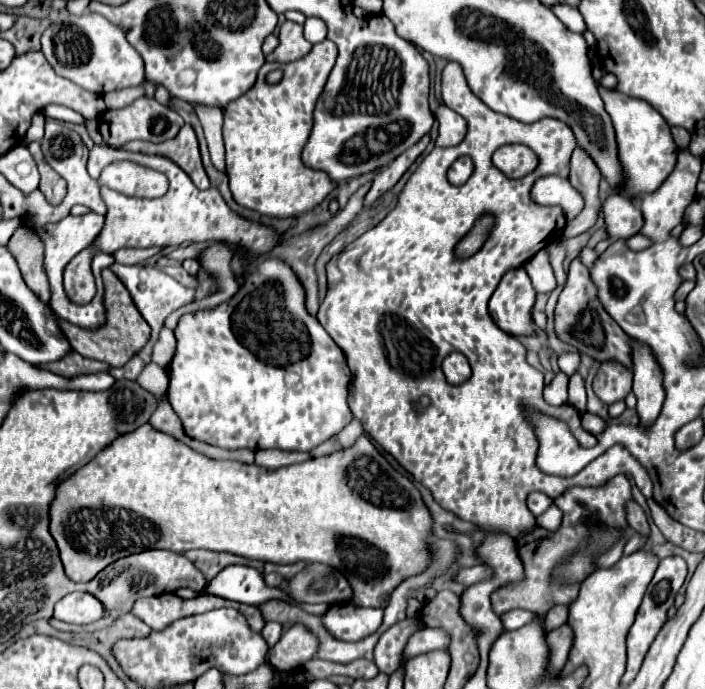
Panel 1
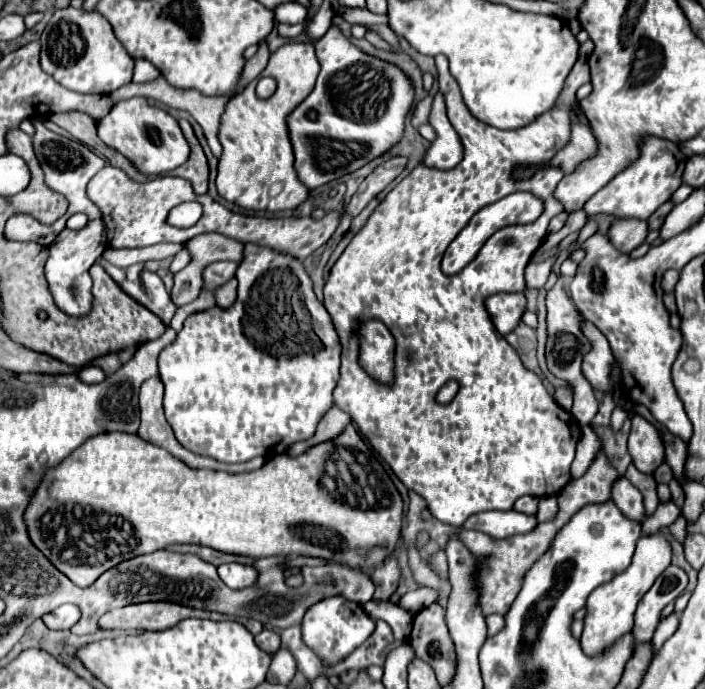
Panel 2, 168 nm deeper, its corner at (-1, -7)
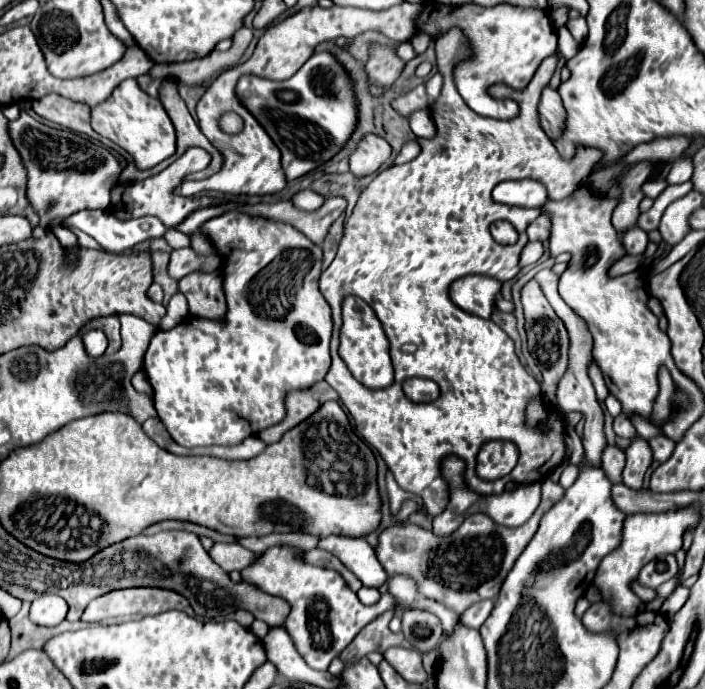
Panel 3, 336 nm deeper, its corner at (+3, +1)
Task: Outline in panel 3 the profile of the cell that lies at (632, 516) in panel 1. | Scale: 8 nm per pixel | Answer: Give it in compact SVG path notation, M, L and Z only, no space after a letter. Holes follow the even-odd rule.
M607 445L601 453L601 467L609 475L611 483L621 483L621 471L625 467L625 455L619 447Z

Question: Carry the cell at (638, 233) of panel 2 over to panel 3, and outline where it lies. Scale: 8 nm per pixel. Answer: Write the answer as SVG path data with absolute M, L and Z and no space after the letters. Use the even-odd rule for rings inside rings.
M633 227L623 235L623 247L629 255L643 255L647 249L647 243L649 243L647 233L641 231L639 227Z

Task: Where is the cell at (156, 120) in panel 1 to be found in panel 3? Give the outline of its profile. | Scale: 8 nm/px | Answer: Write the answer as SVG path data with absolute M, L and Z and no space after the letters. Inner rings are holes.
M125 79L99 105L91 109L91 127L101 135L123 147L139 169L151 169L175 153L175 129L157 97L149 97L139 89L135 79Z

